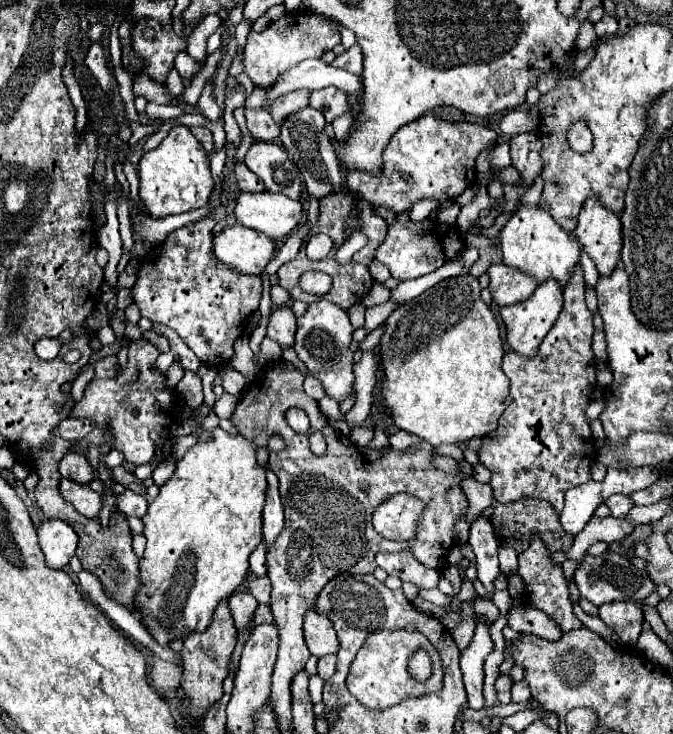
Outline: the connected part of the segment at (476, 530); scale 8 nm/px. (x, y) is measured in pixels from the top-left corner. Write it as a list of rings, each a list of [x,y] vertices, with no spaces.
[[[480,514],[470,526],[468,544],[476,554],[478,580],[484,584],[488,596],[492,596],[494,580],[500,574],[500,564],[498,564],[498,538],[494,536],[492,522],[488,520],[486,514]]]

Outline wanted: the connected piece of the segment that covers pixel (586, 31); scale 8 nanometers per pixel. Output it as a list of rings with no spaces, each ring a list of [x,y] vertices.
[[[584,20],[582,26],[580,26],[580,30],[578,30],[578,36],[576,36],[576,40],[574,40],[576,50],[592,48],[592,46],[596,44],[596,40],[598,40],[598,36],[596,36],[596,32],[594,32],[594,26],[592,26],[588,20]]]

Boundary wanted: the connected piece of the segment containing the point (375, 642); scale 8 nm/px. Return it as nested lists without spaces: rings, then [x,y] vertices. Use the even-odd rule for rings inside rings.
[[[396,630],[396,632],[374,632],[372,636],[368,636],[368,640],[364,642],[364,646],[360,648],[360,652],[356,654],[352,666],[350,666],[350,674],[348,674],[348,690],[350,694],[366,708],[370,710],[386,710],[392,708],[396,704],[400,704],[406,698],[418,698],[424,694],[432,694],[438,692],[444,686],[444,668],[440,662],[440,654],[438,650],[430,644],[430,640],[420,634],[420,632],[404,632],[404,630]],[[414,648],[426,648],[432,656],[432,678],[426,684],[420,684],[416,680],[410,678],[408,670],[406,670],[406,660],[410,656],[410,652],[414,652]]]

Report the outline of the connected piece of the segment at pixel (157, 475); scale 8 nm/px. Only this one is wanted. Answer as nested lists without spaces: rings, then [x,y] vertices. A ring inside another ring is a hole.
[[[166,458],[164,462],[160,462],[158,464],[158,468],[154,470],[154,474],[152,474],[152,480],[154,480],[154,484],[156,486],[162,486],[170,476],[172,476],[172,472],[174,472],[174,460],[172,458]]]

